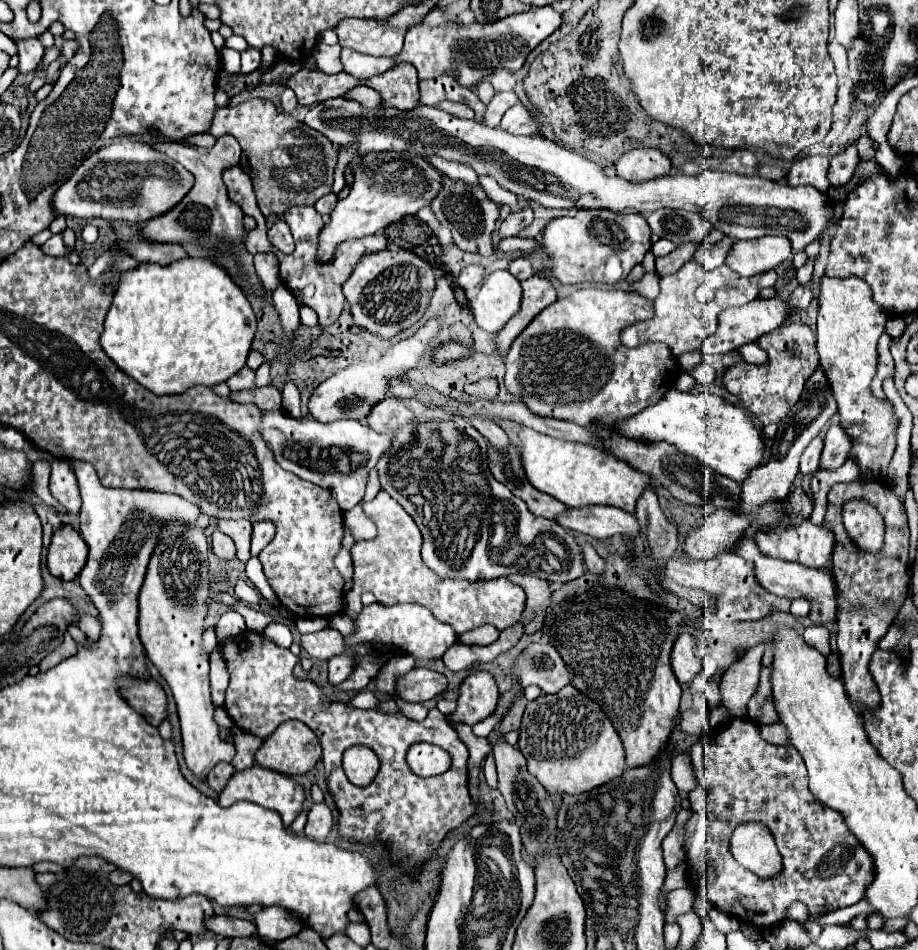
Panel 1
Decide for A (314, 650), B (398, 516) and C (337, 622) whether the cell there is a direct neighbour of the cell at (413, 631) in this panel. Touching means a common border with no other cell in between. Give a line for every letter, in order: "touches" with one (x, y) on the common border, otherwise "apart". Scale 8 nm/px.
A: touches (344, 643)
B: touches (427, 609)
C: touches (354, 628)

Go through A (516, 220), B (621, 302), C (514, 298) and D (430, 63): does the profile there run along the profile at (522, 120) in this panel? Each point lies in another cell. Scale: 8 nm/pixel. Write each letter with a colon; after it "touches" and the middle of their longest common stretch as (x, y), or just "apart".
A: apart
B: apart
C: apart
D: apart

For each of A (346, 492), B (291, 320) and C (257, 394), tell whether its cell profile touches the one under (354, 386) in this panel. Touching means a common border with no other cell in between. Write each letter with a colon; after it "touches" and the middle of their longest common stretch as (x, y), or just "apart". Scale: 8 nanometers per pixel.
A: touches (336, 419)
B: apart
C: apart

